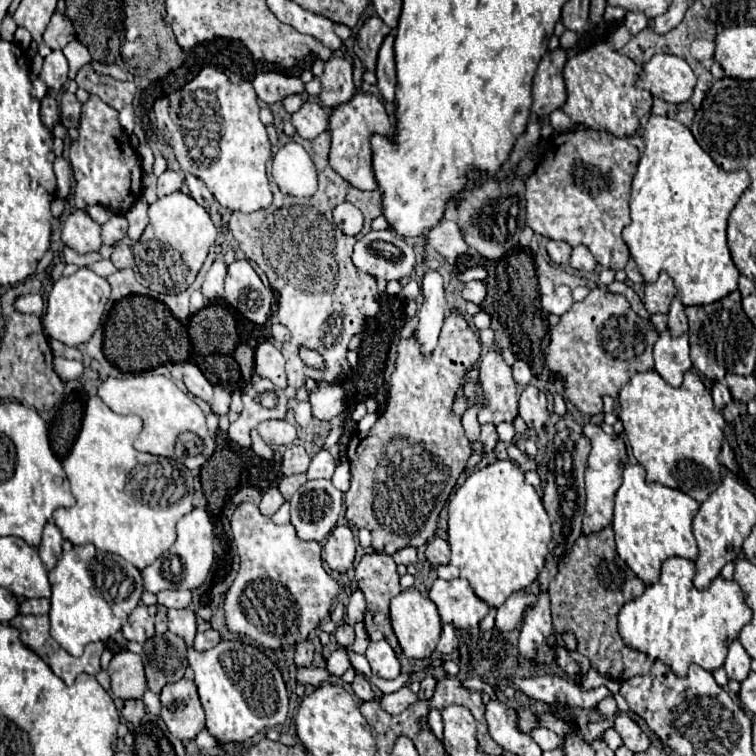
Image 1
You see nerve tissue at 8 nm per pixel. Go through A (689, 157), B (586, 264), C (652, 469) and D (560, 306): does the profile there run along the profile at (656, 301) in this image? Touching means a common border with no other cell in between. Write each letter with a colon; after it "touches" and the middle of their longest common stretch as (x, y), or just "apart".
A: touches (668, 276)
B: apart
C: apart
D: apart

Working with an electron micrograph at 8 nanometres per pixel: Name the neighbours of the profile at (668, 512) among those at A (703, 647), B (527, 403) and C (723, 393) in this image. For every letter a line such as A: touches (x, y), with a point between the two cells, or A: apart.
A: touches (662, 565)
B: apart
C: apart

